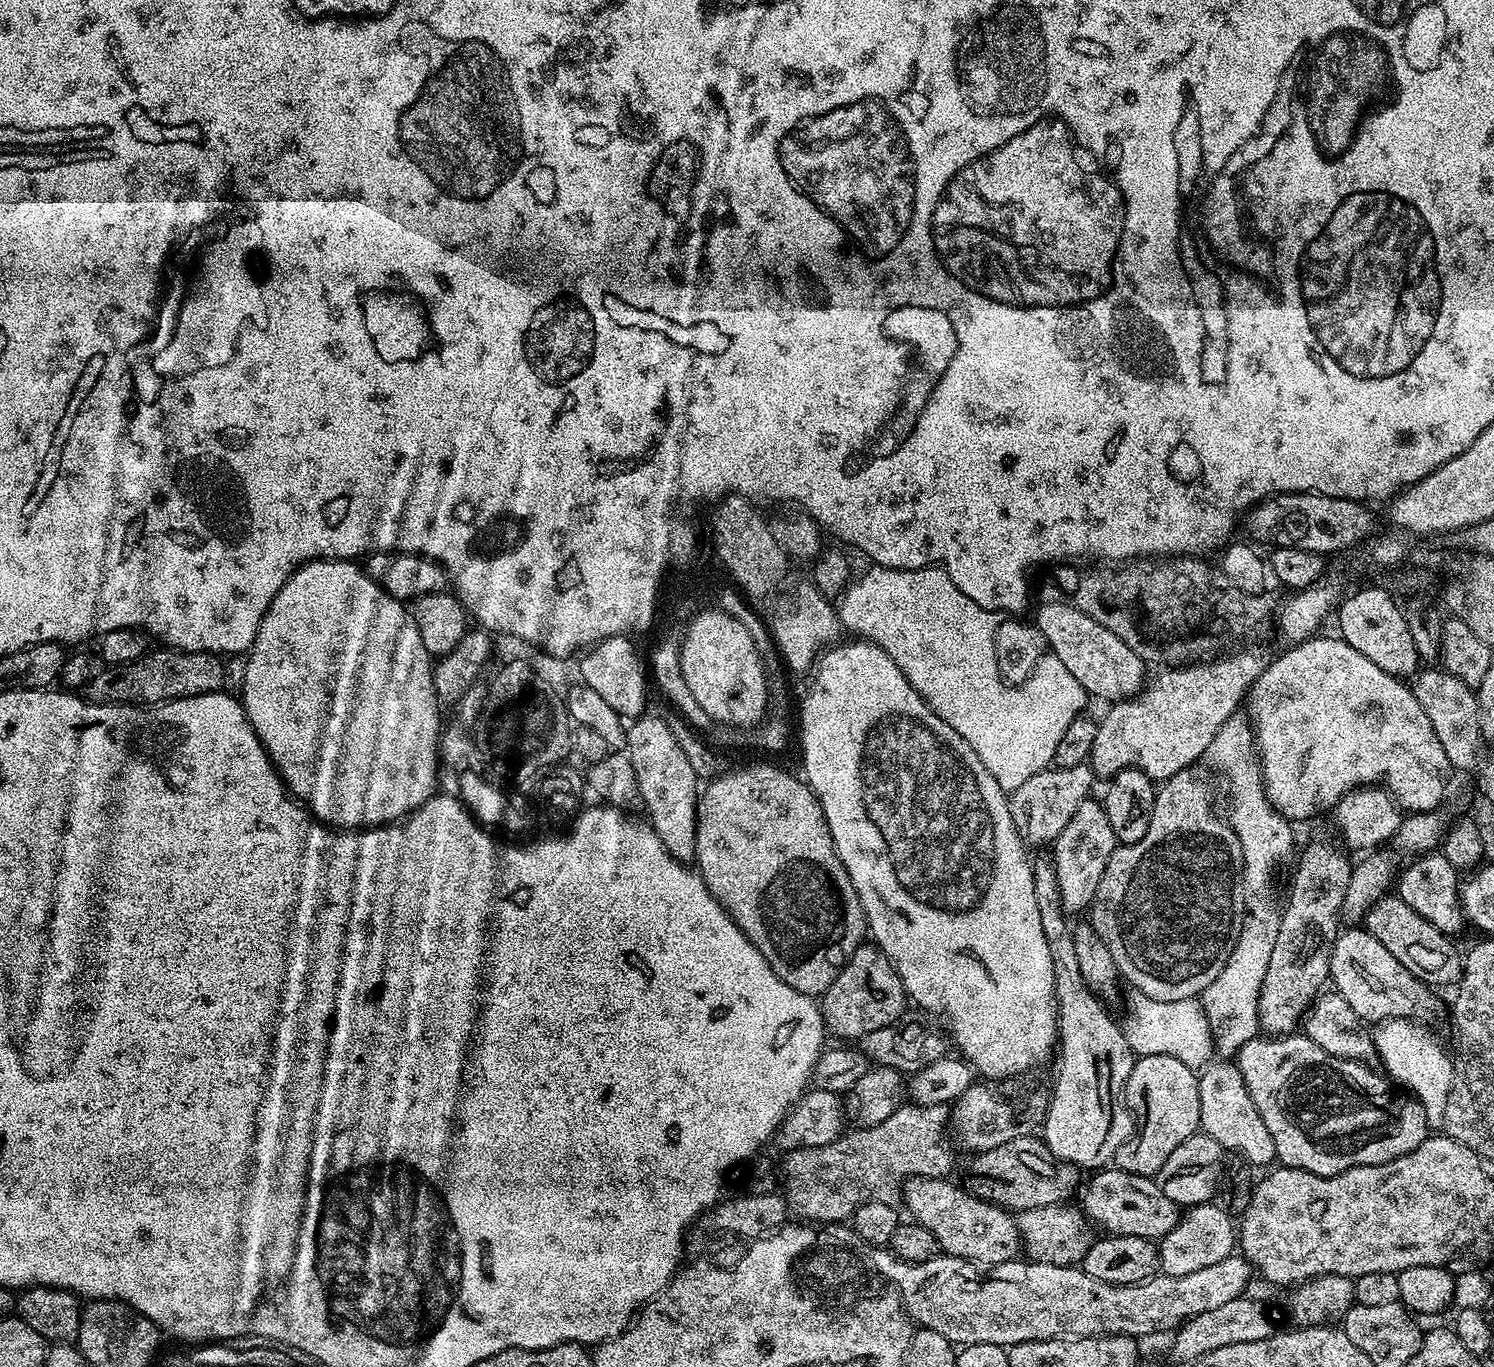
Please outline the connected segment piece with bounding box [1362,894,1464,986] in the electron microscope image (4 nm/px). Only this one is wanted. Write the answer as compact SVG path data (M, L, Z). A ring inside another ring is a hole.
M1385 894L1374 901L1365 912L1362 924L1370 934L1374 934L1374 938L1378 938L1378 942L1382 942L1382 946L1386 946L1386 950L1390 950L1390 954L1394 954L1394 958L1398 958L1398 962L1402 962L1402 966L1406 966L1406 970L1410 970L1410 974L1416 976L1421 984L1425 986L1431 986L1431 984L1459 985L1460 976L1464 972L1464 956L1452 945L1453 937L1438 930L1438 926L1426 922L1426 918L1422 918L1422 914L1418 914L1418 910L1414 910L1406 902L1402 902L1399 895Z

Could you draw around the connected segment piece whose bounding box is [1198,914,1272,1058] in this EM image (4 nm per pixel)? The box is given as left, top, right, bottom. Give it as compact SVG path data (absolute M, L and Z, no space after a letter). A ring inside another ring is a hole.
M1248 914L1244 925L1239 925L1238 935L1231 945L1228 959L1224 961L1224 969L1198 997L1212 1031L1215 1055L1220 1058L1235 1057L1240 1047L1258 1032L1260 987L1264 981L1266 966L1270 962L1268 952L1264 952L1264 944L1272 944L1272 936L1268 936L1264 928L1256 928L1257 921L1257 916Z

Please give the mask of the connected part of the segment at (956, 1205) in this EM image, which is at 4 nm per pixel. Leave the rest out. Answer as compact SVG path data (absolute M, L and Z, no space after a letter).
M916 1176L913 1180L907 1180L902 1189L902 1204L908 1207L912 1215L909 1217L930 1230L947 1255L970 1260L980 1266L1006 1264L1019 1257L1022 1245L1017 1221L995 1204L972 1194L967 1196L950 1181L948 1178L934 1176Z

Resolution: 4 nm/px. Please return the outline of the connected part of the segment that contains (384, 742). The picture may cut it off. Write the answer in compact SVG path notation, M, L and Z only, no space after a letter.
M309 560L307 564L301 564L295 572L292 573L292 577L285 582L282 586L282 590L278 590L278 594L270 602L270 606L266 610L266 614L262 618L260 623L260 629L258 634L254 638L250 651L247 653L248 665L246 666L246 678L244 679L244 686L242 689L242 703L244 706L244 713L246 718L250 722L250 726L254 730L254 734L262 746L268 751L268 759L272 761L276 766L277 772L280 773L280 779L284 781L285 788L289 793L303 807L307 808L321 824L335 828L337 830L363 830L365 828L379 828L385 824L393 822L399 822L404 819L405 816L412 815L416 809L422 807L429 798L437 791L436 788L436 768L438 769L438 753L440 750L440 733L442 731L442 723L440 724L440 711L442 711L442 705L440 700L436 696L434 690L434 682L432 681L432 669L434 667L433 657L428 655L426 646L422 646L422 638L418 634L418 626L414 622L411 611L401 601L394 599L390 594L386 594L384 590L378 587L374 581L370 579L367 571L363 567L360 568L359 563L352 560Z

